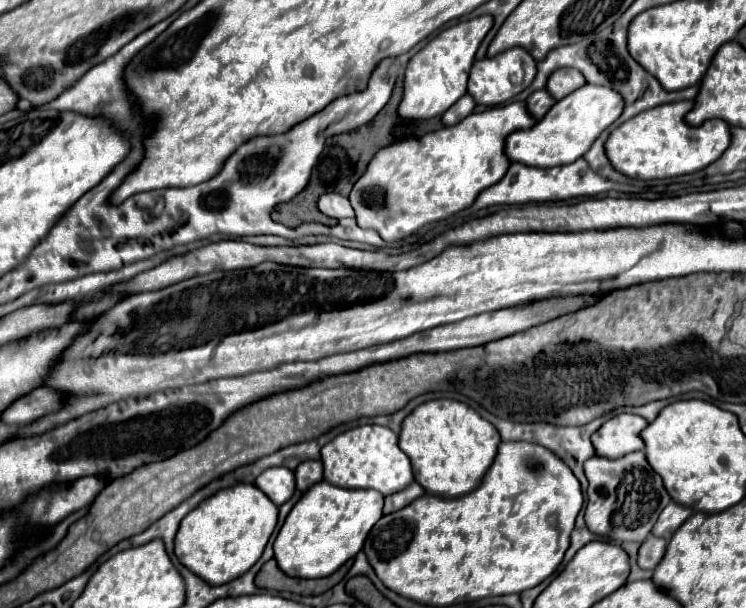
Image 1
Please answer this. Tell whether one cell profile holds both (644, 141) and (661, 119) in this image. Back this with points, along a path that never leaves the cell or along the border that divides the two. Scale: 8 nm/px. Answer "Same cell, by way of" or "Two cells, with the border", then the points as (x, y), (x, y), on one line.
Same cell, by way of (653, 130)

